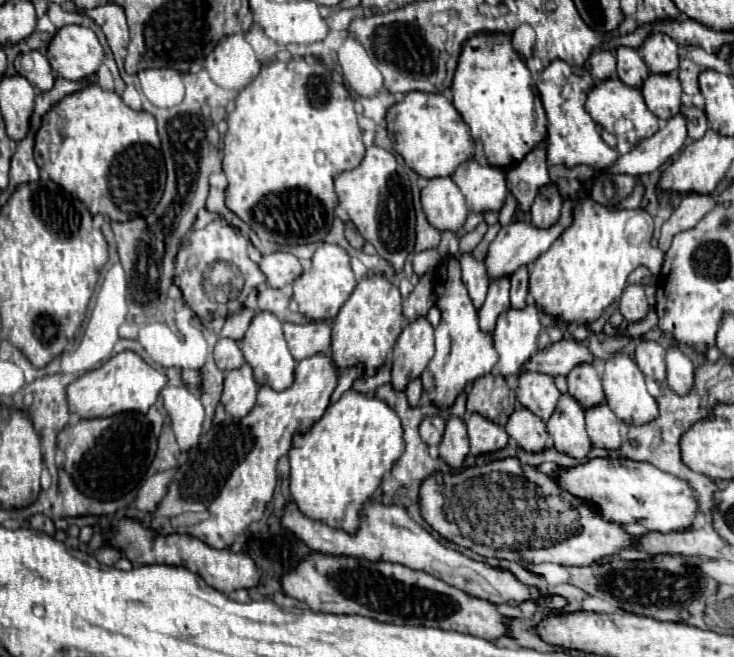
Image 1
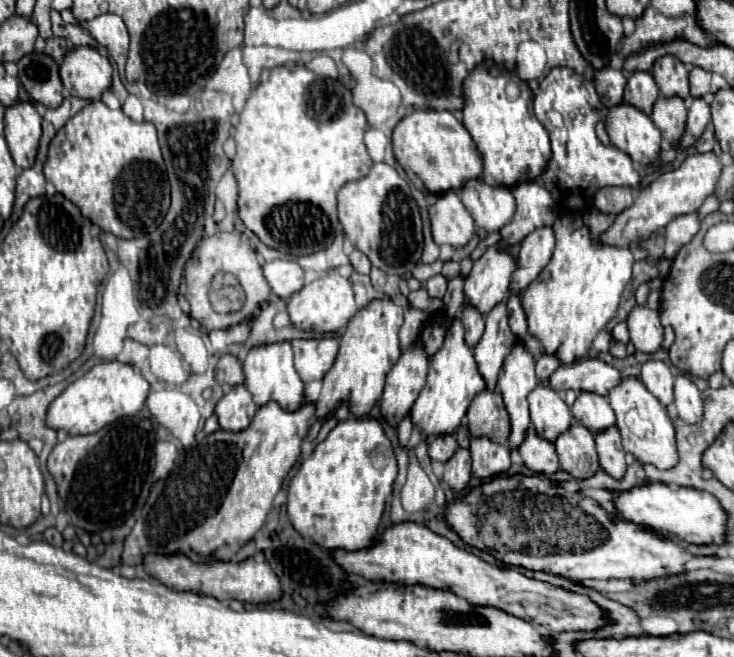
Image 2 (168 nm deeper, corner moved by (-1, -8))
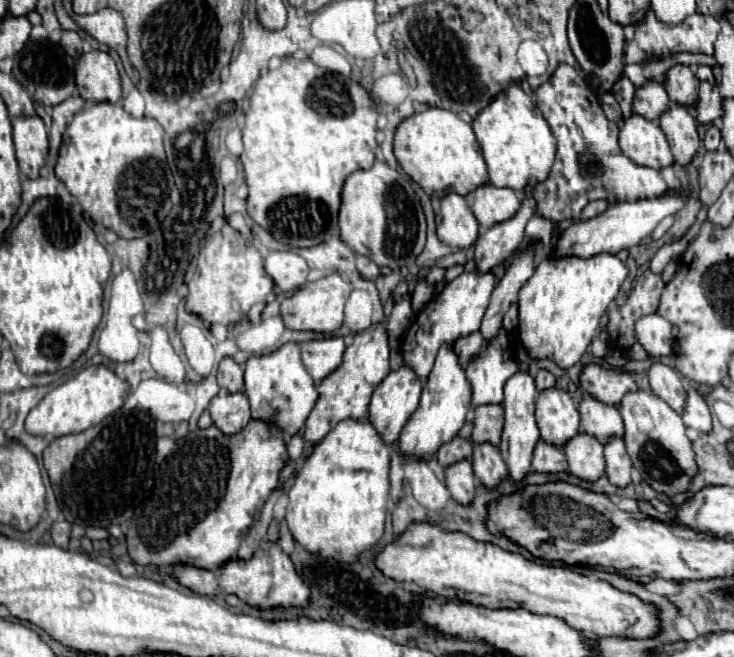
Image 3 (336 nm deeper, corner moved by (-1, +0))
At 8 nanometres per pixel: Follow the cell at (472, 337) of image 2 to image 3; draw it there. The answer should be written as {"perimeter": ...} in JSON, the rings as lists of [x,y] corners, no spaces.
{"perimeter":[[[475,331],[475,333],[471,333],[471,335],[465,335],[465,337],[459,339],[459,341],[455,343],[455,347],[453,347],[453,351],[455,351],[457,357],[459,357],[461,367],[467,367],[467,365],[479,355],[481,349],[483,349],[483,337],[479,335],[479,331]]]}

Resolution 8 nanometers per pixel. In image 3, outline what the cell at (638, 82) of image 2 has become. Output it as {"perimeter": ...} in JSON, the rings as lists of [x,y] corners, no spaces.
{"perimeter":[[[649,81],[645,87],[637,89],[635,93],[635,103],[633,109],[637,115],[649,119],[649,121],[657,121],[659,115],[663,115],[663,111],[667,111],[671,105],[667,91],[663,85]]]}

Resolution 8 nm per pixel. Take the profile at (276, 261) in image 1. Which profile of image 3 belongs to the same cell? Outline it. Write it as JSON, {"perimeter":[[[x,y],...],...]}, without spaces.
{"perimeter":[[[271,251],[265,259],[265,271],[281,291],[289,293],[307,283],[309,267],[307,261],[293,251]]]}

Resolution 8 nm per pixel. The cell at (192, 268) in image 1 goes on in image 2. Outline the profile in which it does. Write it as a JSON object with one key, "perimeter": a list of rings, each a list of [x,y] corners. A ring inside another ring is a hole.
{"perimeter":[[[215,233],[211,237],[201,239],[201,245],[195,247],[193,257],[185,263],[185,281],[187,281],[185,299],[189,301],[189,307],[191,307],[191,319],[199,321],[207,329],[219,329],[219,327],[229,327],[233,323],[239,323],[253,307],[257,307],[261,301],[265,301],[271,295],[271,287],[269,287],[269,283],[265,281],[265,277],[261,273],[261,265],[257,263],[255,251],[251,247],[247,247],[233,233]],[[217,271],[231,271],[233,275],[237,275],[237,279],[239,279],[245,295],[247,295],[245,307],[237,315],[231,315],[231,317],[229,315],[217,315],[211,309],[211,303],[207,299],[207,291],[209,291],[209,281]]]}

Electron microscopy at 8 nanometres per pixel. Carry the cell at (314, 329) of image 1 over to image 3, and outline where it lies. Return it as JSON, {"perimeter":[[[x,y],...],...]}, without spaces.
{"perimeter":[[[341,337],[301,343],[301,359],[317,383],[323,381],[329,373],[333,373],[341,365],[343,353],[345,341]]]}

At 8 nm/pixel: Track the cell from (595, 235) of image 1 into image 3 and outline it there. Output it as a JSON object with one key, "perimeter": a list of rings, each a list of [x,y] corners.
{"perimeter":[[[531,217],[525,235],[537,237],[547,255],[537,265],[533,277],[519,291],[519,337],[531,359],[551,359],[561,369],[573,367],[597,333],[599,317],[617,297],[627,277],[625,263],[615,255],[595,255],[591,259],[559,257],[553,259],[557,239],[555,223],[543,217]]]}

